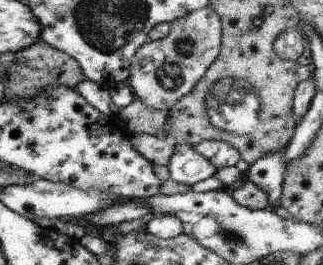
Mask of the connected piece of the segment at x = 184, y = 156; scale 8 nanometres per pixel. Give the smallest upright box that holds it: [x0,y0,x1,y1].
[167,141,218,186]

